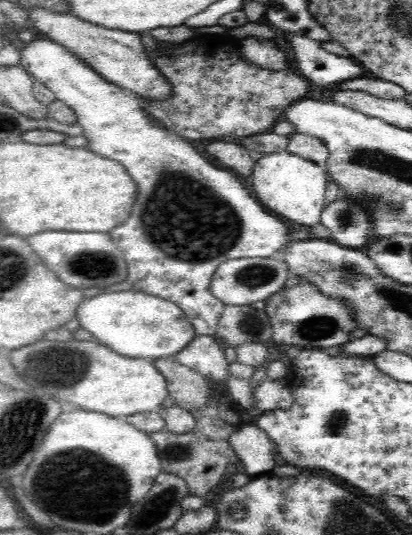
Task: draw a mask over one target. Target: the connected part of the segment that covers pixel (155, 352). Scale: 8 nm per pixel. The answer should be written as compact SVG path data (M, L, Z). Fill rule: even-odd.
M145 291L133 292L96 292L91 298L83 298L77 305L76 319L82 330L87 330L101 344L109 346L121 356L167 356L173 357L196 338L194 326L188 321L184 312L174 302L165 300Z

